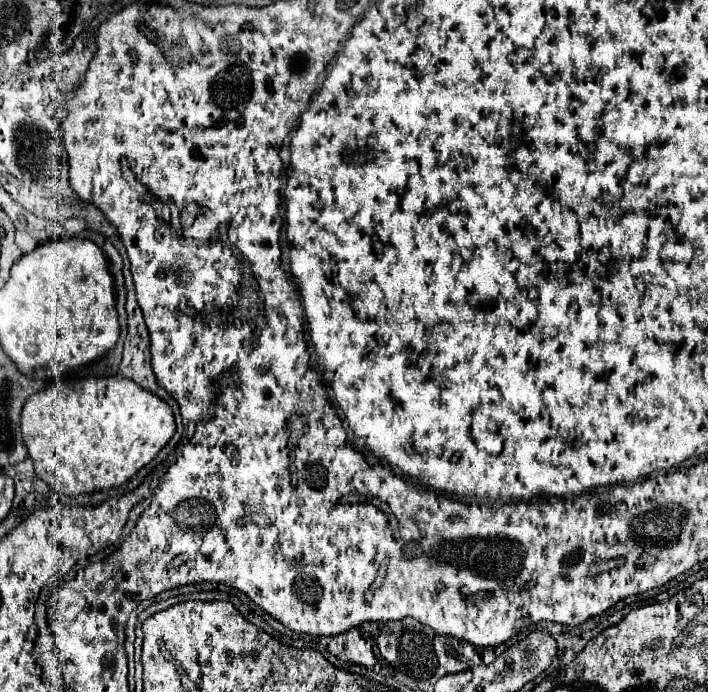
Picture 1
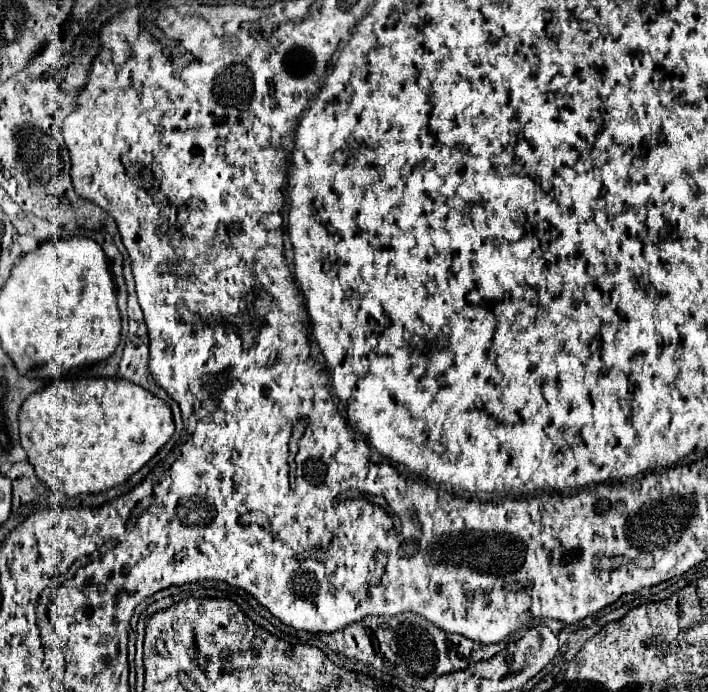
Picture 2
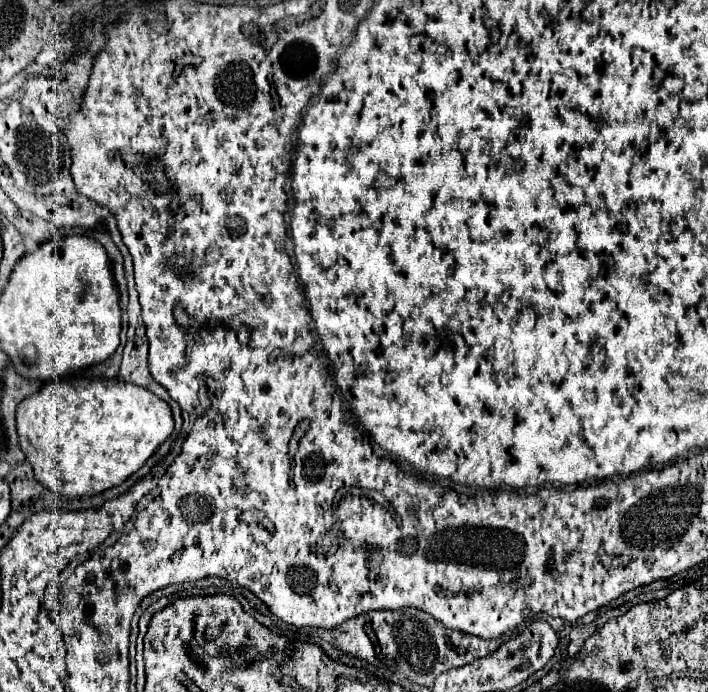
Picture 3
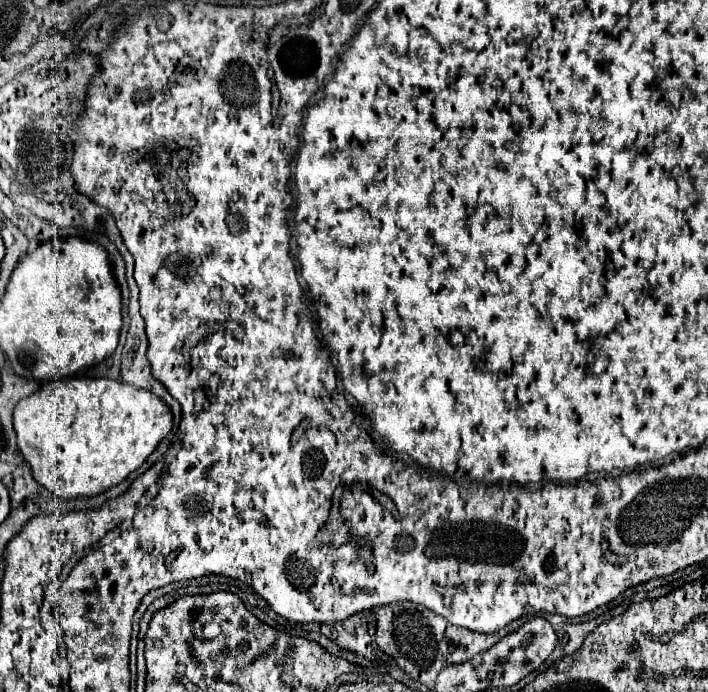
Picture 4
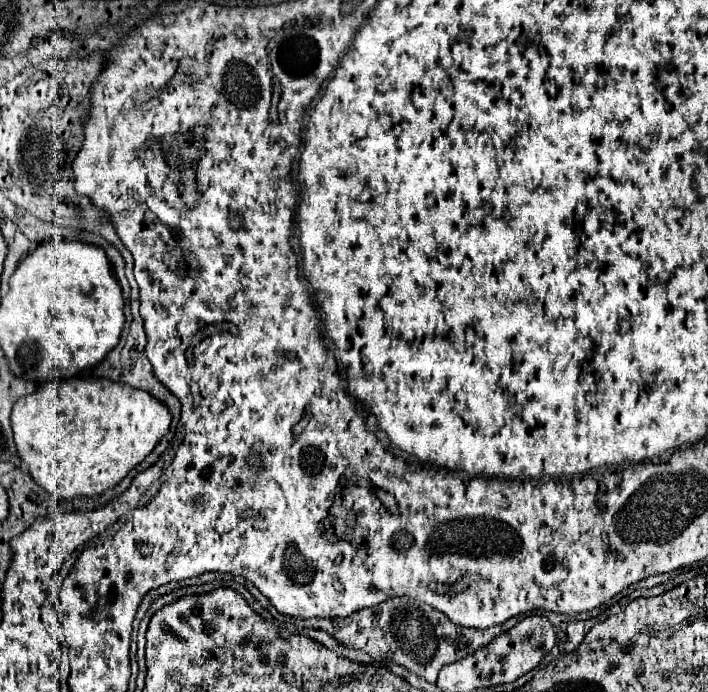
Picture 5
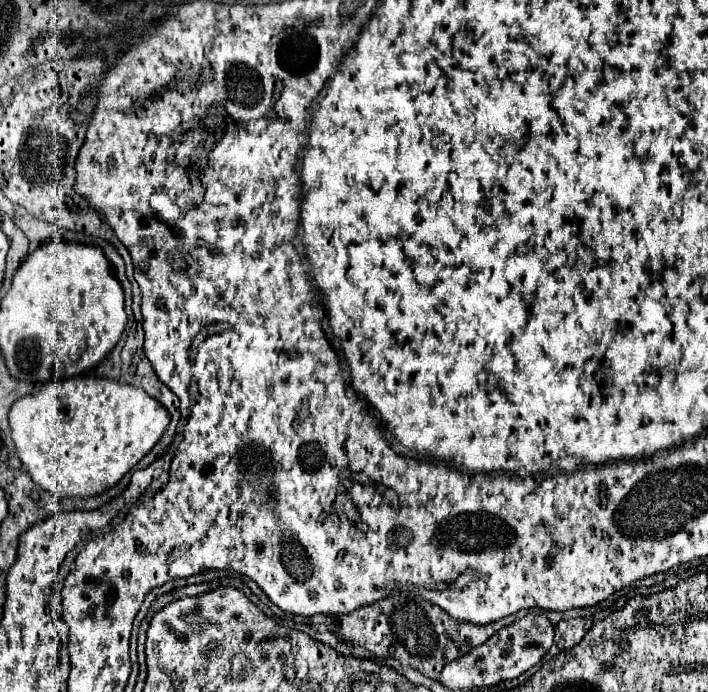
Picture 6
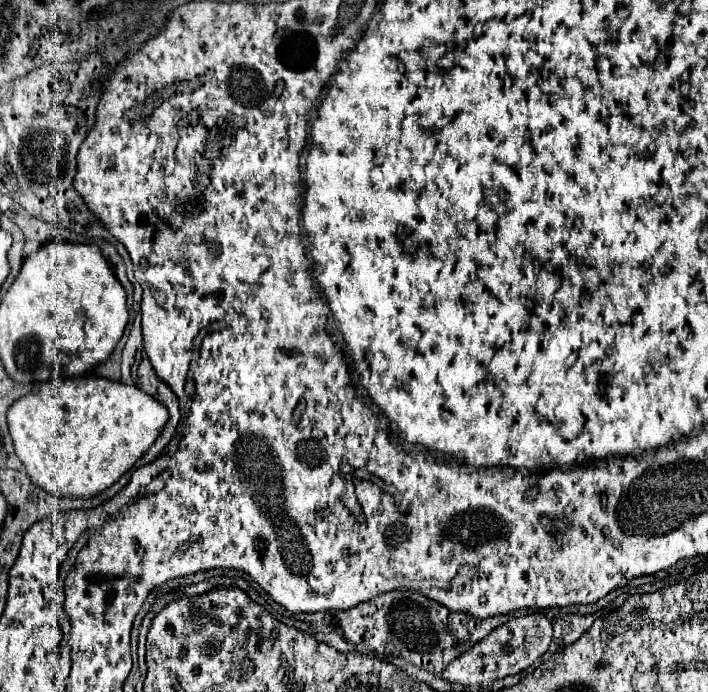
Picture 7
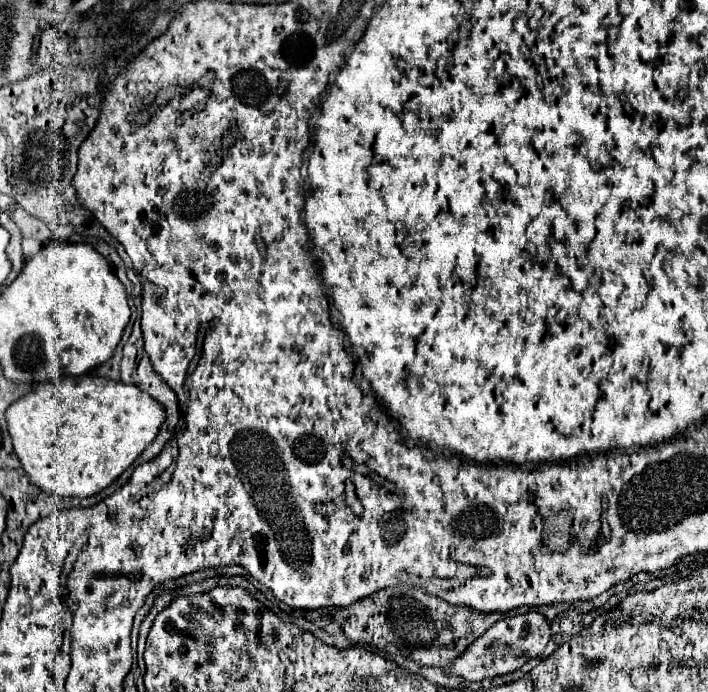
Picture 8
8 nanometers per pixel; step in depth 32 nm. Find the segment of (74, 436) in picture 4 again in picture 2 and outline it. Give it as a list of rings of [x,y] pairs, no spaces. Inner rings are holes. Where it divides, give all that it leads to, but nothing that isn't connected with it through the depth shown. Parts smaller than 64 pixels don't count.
[[[60,378],[24,400],[18,412],[18,428],[22,448],[38,480],[72,498],[124,484],[170,440],[174,420],[164,400],[124,378],[88,382]]]

